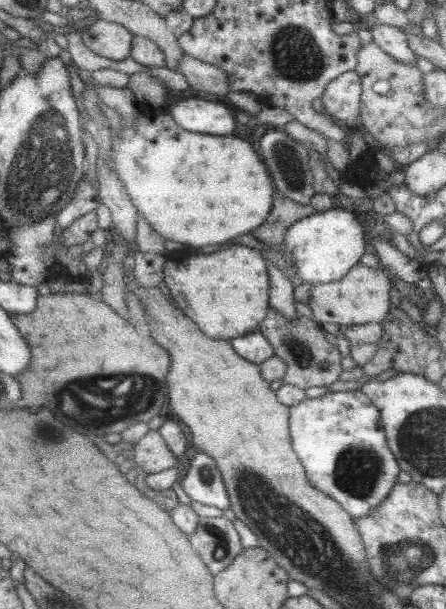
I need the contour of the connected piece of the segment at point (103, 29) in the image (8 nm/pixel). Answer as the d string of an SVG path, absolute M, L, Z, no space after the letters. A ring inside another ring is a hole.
M99 18L80 33L83 43L100 56L118 61L130 57L133 34L117 22Z

